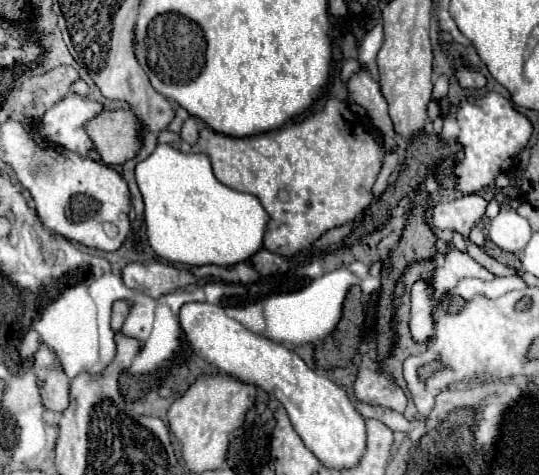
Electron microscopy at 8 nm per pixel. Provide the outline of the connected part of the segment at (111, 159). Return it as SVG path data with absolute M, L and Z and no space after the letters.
M105 110L89 122L89 136L103 164L121 166L143 148L141 122L133 110Z

